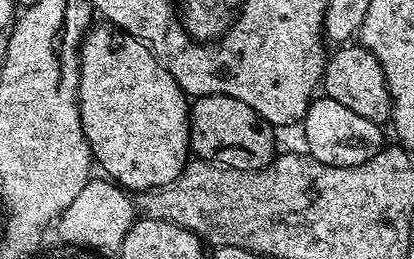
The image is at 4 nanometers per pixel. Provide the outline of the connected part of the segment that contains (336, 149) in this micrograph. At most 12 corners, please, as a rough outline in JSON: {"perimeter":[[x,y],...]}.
{"perimeter":[[325,94],[300,121],[305,151],[328,166],[381,152],[383,129]]}

